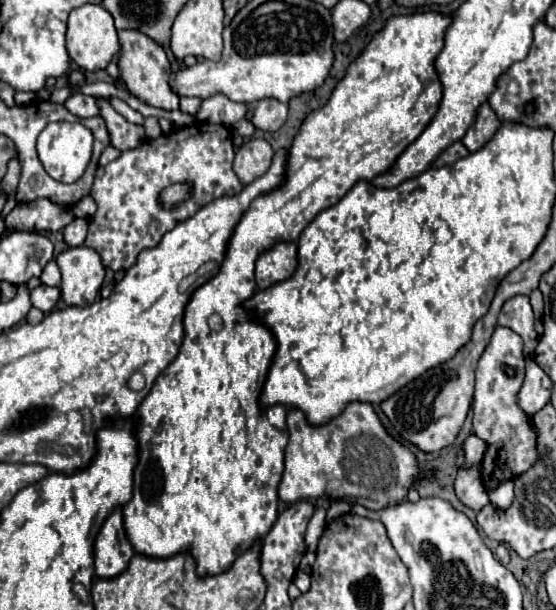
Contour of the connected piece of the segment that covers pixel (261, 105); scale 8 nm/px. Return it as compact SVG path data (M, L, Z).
M273 97L261 99L253 105L253 117L251 123L257 129L263 131L277 131L287 119L287 105L281 101L275 101Z

